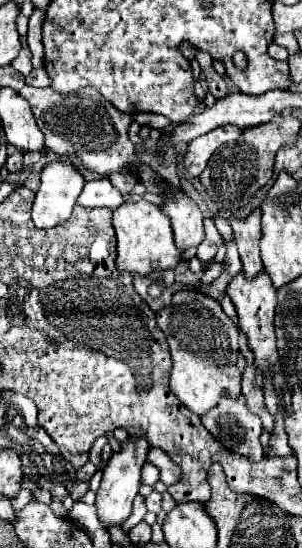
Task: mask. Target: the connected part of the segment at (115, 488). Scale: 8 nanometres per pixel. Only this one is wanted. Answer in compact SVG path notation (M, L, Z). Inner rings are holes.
M129 438L123 446L123 450L119 454L113 454L107 468L103 470L103 480L97 492L97 516L103 524L103 528L107 530L109 526L117 524L123 526L123 522L127 520L127 516L131 514L131 506L133 506L133 498L139 492L141 486L141 466L147 460L147 452L149 452L149 444L143 438Z

